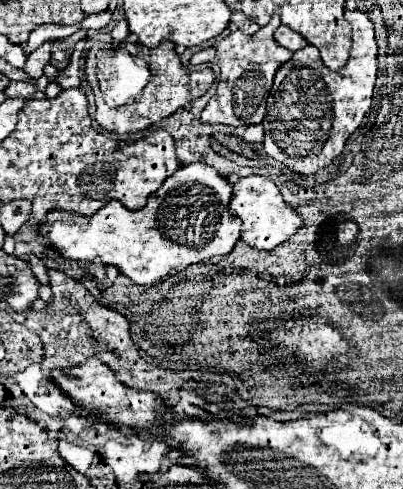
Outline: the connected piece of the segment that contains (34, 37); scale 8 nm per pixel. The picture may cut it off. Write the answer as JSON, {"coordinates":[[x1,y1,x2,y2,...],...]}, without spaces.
{"coordinates":[[79,23,75,27,59,27,59,25,39,25,37,29,31,31,29,35,29,41,27,41,27,47,24,49,25,55,31,54,41,43,45,43,47,39,61,39,61,37,67,37,79,29,83,29,85,23]]}

